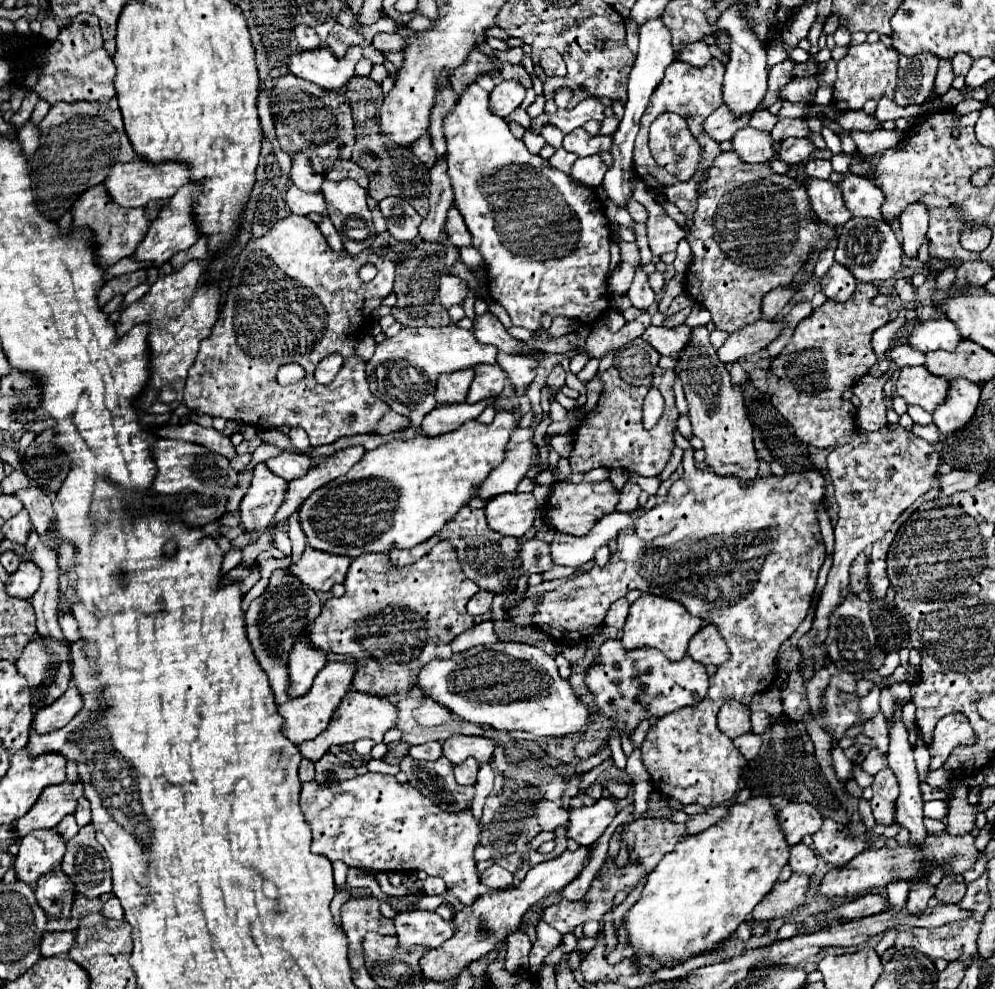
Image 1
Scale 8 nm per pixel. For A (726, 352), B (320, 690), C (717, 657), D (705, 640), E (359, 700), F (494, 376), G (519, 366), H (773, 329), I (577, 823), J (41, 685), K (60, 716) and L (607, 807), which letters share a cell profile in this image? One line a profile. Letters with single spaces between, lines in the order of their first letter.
A H
B
C D
E
F
G
I L
J
K

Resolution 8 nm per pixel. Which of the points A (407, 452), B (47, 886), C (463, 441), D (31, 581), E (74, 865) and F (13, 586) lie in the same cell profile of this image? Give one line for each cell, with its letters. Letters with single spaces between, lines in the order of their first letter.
A C
B
D F
E

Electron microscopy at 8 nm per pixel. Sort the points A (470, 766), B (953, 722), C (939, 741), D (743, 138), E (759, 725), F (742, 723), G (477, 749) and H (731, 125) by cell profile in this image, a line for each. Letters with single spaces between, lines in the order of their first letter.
A
B C
D
E
F
G
H

